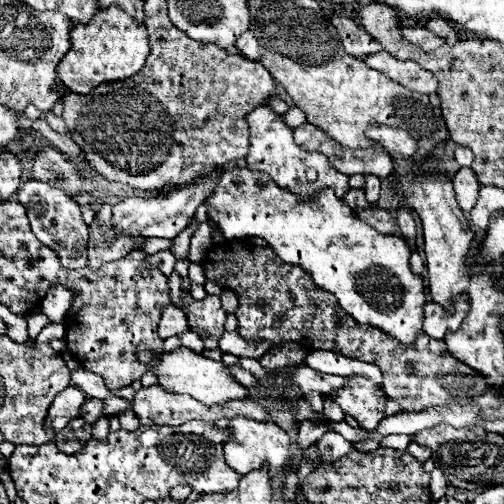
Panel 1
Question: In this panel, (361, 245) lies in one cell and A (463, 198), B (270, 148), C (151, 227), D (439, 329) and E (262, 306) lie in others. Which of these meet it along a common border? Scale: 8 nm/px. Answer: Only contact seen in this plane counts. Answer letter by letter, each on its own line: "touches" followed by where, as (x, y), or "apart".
A: apart
B: touches (291, 191)
C: touches (211, 189)
D: touches (423, 316)
E: touches (339, 302)

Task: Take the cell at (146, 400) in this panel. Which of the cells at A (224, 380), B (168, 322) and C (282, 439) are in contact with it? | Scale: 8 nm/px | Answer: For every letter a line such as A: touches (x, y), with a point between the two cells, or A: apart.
A: touches (197, 399)
B: apart
C: touches (252, 419)

